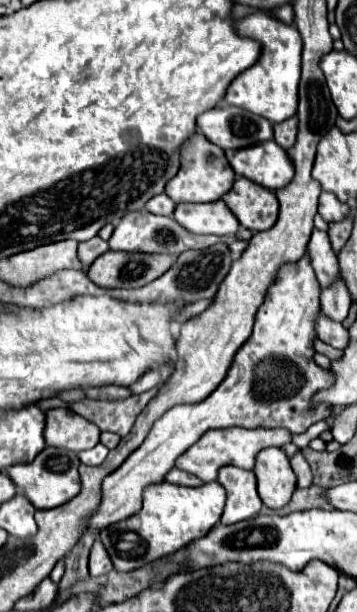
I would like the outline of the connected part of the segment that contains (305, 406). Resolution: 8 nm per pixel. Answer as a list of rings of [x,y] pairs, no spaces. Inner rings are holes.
[[[305,253],[305,257],[301,257],[299,261],[295,261],[295,265],[285,265],[281,271],[279,271],[279,277],[275,277],[275,283],[271,283],[271,289],[267,291],[267,297],[265,297],[265,301],[263,301],[263,305],[259,307],[259,311],[257,311],[257,315],[255,315],[255,325],[253,325],[253,331],[251,331],[251,337],[241,345],[241,349],[235,353],[235,357],[233,357],[233,363],[231,363],[231,367],[229,367],[229,371],[227,371],[227,377],[219,383],[219,387],[207,397],[207,399],[203,399],[201,403],[195,403],[195,405],[179,405],[179,407],[173,407],[173,409],[169,409],[155,425],[153,425],[153,429],[149,431],[149,435],[145,437],[145,441],[123,461],[123,465],[117,469],[117,471],[113,471],[105,481],[103,481],[103,501],[101,501],[101,505],[99,505],[99,509],[97,509],[97,513],[95,515],[91,515],[89,517],[89,521],[87,521],[87,529],[97,529],[97,531],[101,531],[101,529],[105,529],[107,525],[111,525],[111,523],[115,523],[115,521],[121,521],[121,519],[127,519],[127,517],[131,517],[133,513],[137,513],[139,509],[141,509],[141,493],[143,493],[143,489],[147,487],[147,485],[151,485],[151,483],[159,483],[159,481],[163,481],[165,479],[165,475],[169,473],[169,469],[175,465],[175,461],[177,461],[177,457],[183,453],[183,451],[187,451],[205,431],[209,431],[209,429],[227,429],[227,427],[249,427],[249,429],[253,429],[253,427],[283,427],[283,429],[287,429],[287,431],[291,431],[291,433],[305,433],[313,423],[317,423],[317,421],[321,421],[321,419],[327,419],[327,417],[331,417],[331,413],[333,413],[333,407],[331,405],[323,405],[323,403],[319,403],[319,405],[313,405],[313,395],[315,393],[319,393],[319,391],[323,391],[323,389],[327,389],[327,387],[331,387],[333,385],[333,373],[329,371],[329,369],[321,369],[315,361],[313,361],[313,355],[315,355],[315,349],[313,349],[313,341],[315,341],[315,337],[317,337],[317,333],[315,333],[315,317],[319,315],[319,311],[321,311],[321,305],[319,305],[319,293],[321,293],[321,289],[319,289],[319,281],[317,281],[317,277],[315,277],[315,271],[311,269],[311,259],[307,257],[307,253]]]

